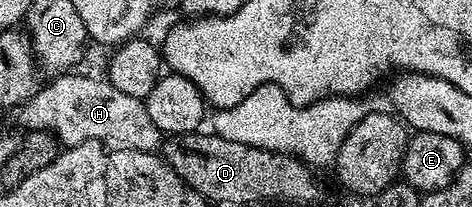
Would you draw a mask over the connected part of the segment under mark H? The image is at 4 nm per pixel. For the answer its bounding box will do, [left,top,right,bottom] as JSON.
[19,73,163,152]

